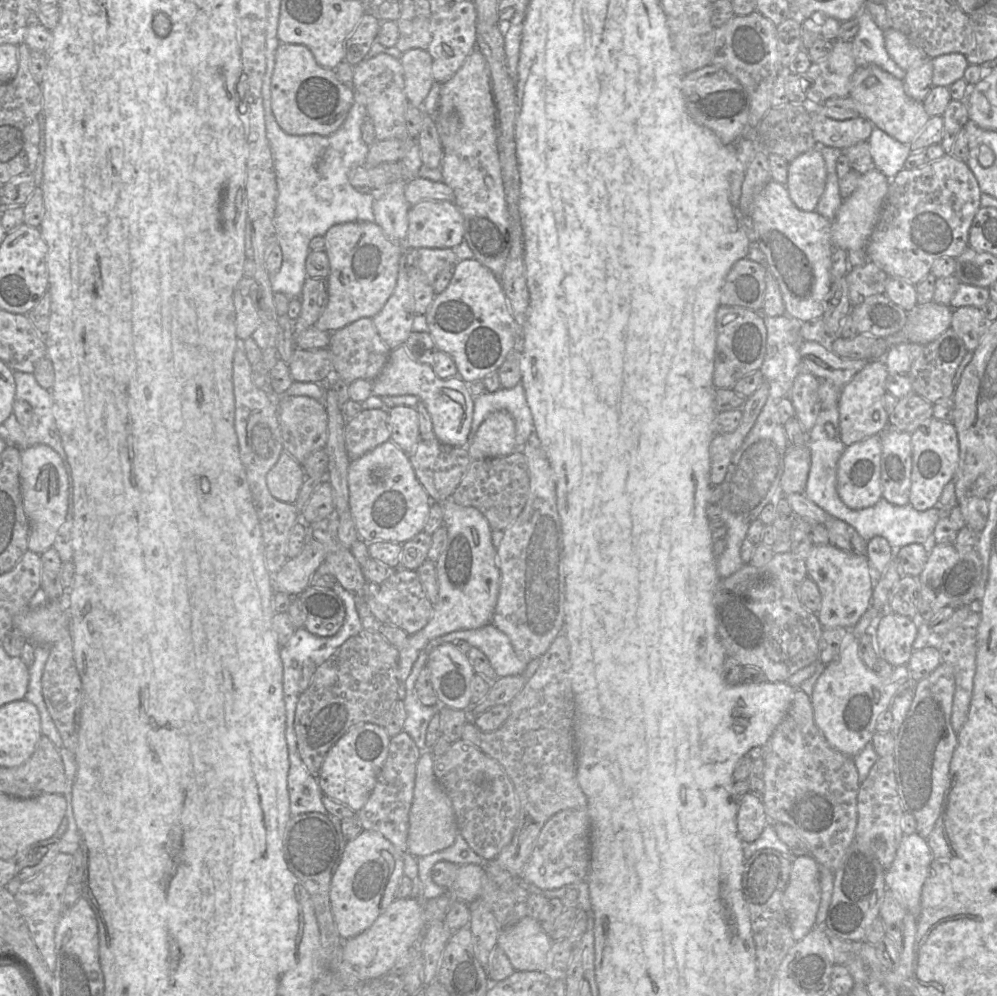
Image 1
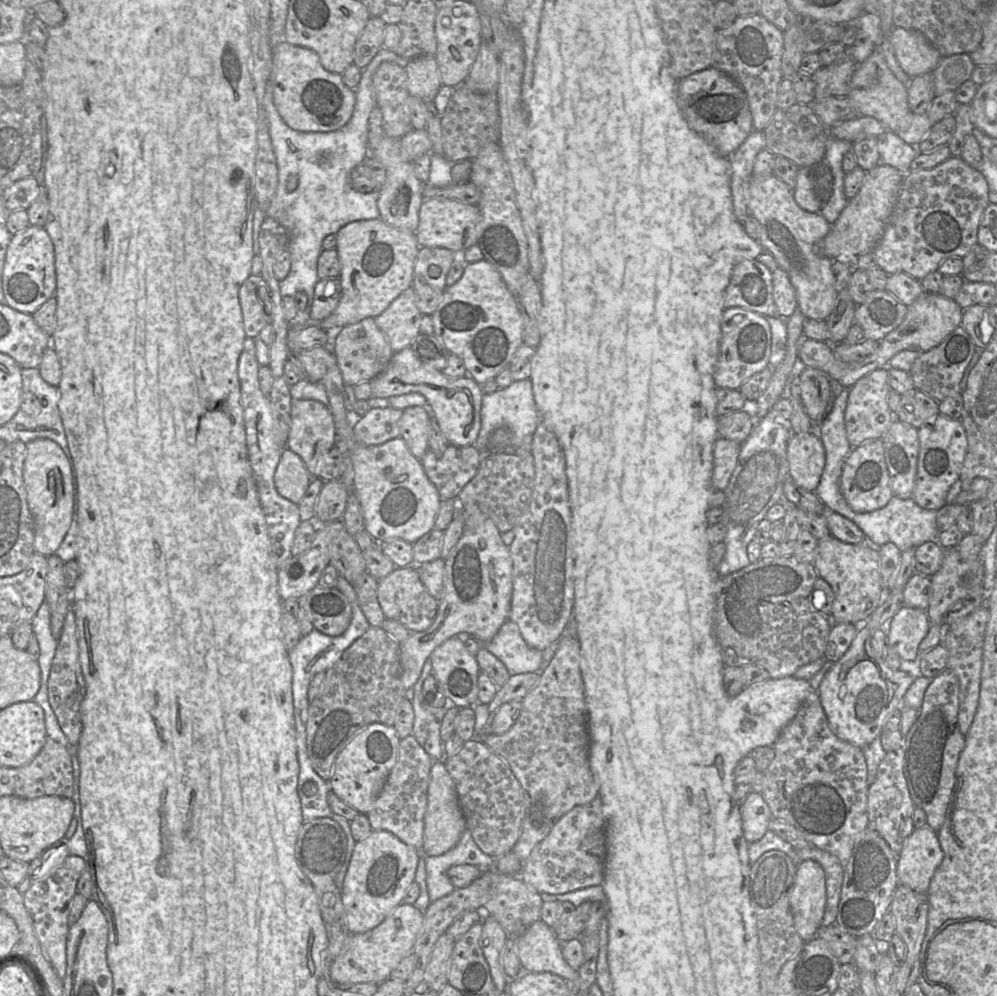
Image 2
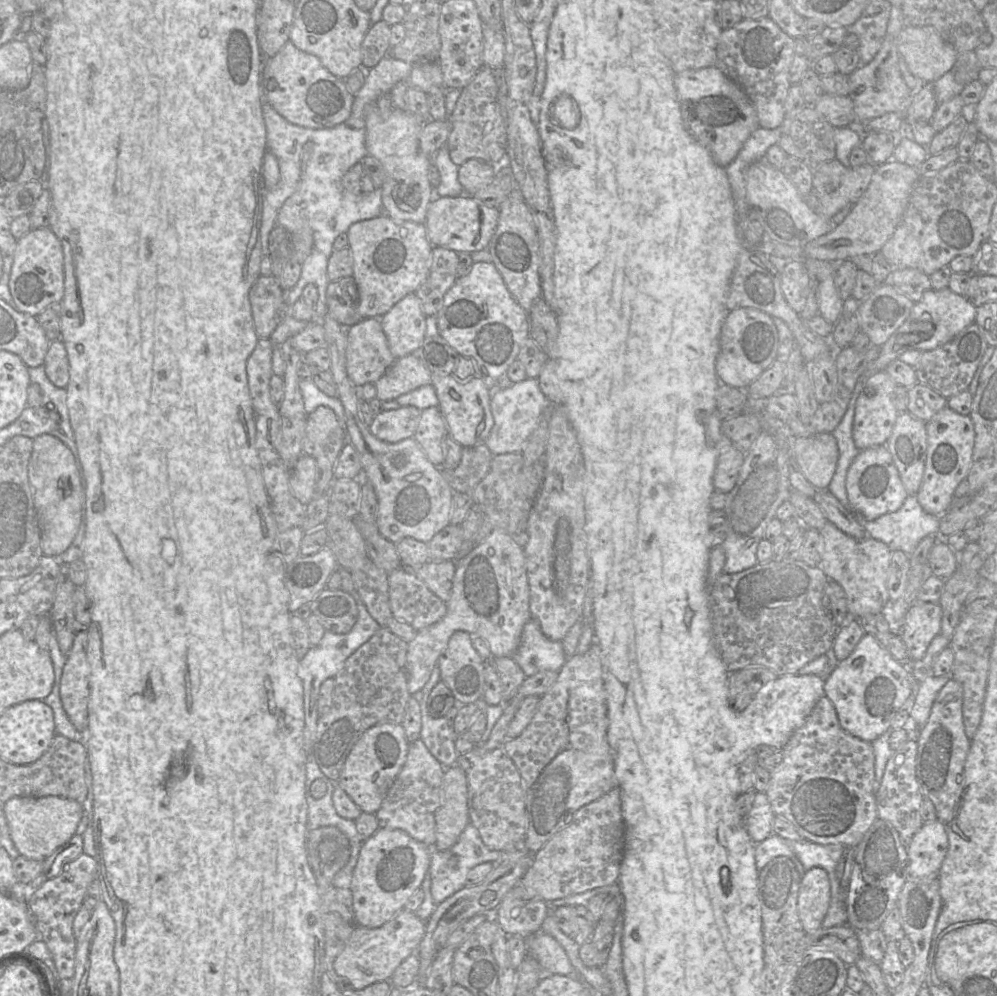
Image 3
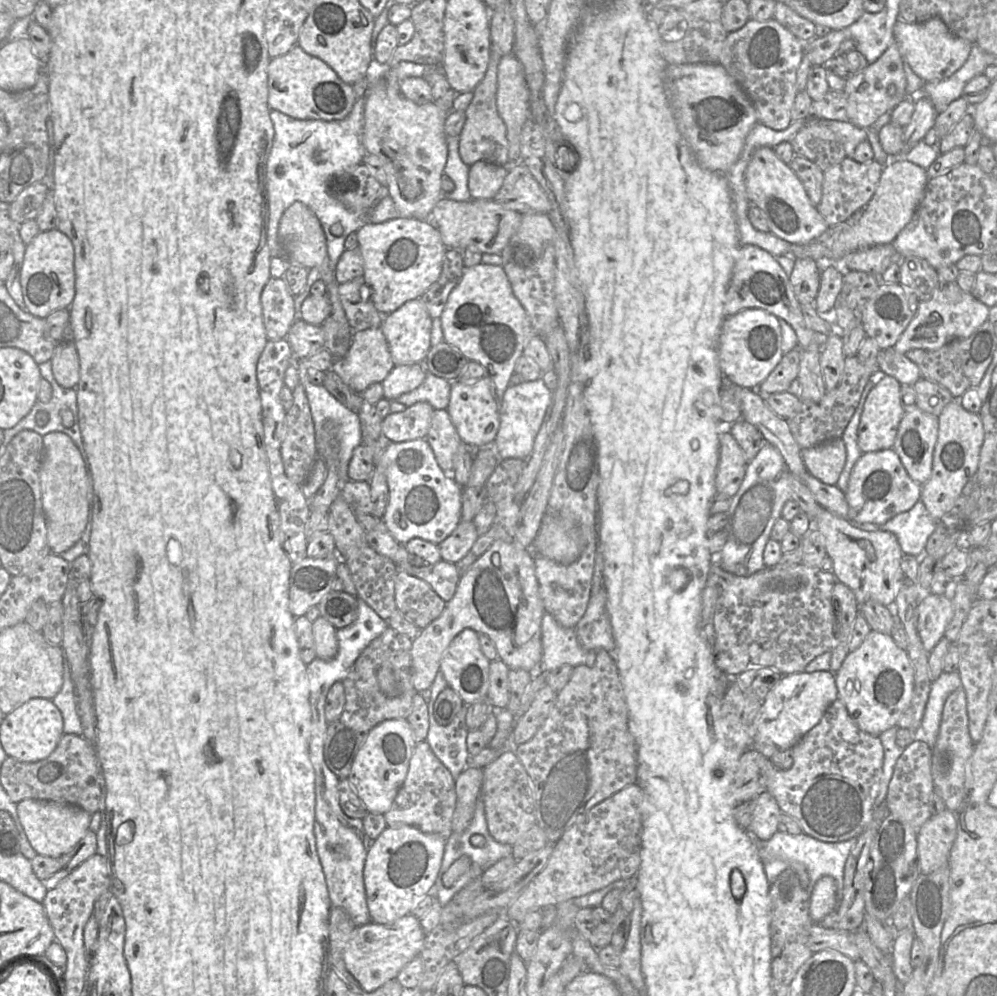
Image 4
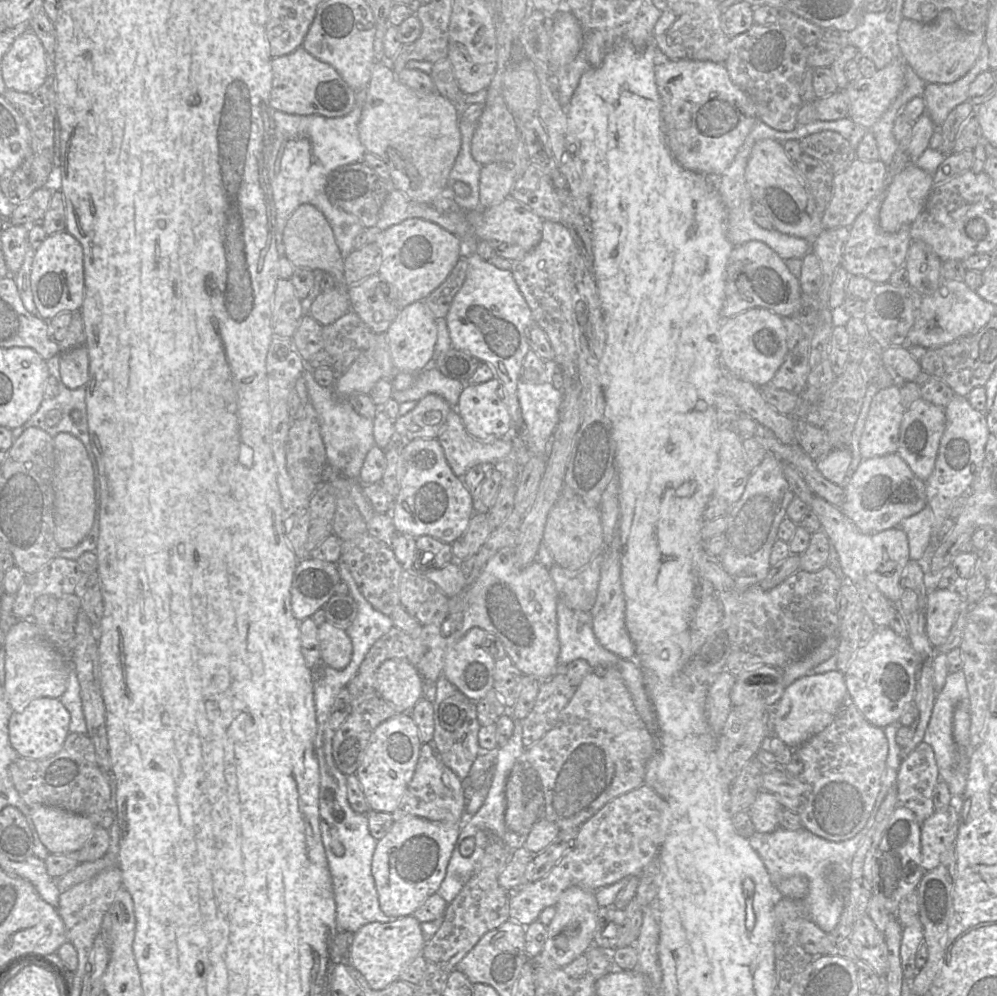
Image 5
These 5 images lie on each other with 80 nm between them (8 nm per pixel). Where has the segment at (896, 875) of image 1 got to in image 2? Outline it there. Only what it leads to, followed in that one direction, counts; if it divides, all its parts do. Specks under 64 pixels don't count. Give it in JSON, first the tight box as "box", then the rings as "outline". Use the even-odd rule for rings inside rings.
{"box":[898,826,943,893],"outline":[[[929,826],[915,829],[898,854],[899,885],[905,885],[918,893],[927,893],[943,858],[937,832]]]}

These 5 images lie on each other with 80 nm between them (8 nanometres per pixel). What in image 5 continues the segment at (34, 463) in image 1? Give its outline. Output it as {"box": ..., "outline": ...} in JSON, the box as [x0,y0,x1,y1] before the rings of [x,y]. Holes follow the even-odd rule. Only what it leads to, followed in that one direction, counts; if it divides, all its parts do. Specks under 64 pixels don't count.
{"box":[53,432,99,549],"outline":[[[62,432],[53,437],[56,455],[54,476],[54,537],[59,549],[77,546],[91,531],[97,517],[99,484],[83,443],[74,435]]]}

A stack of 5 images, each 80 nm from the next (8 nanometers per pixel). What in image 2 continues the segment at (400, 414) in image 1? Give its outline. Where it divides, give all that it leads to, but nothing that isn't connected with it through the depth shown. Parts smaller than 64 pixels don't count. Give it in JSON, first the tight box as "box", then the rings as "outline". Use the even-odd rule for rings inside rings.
{"box":[399,407,430,459],"outline":[[[408,407],[402,410],[399,420],[400,437],[418,459],[429,450],[430,415],[425,407]]]}

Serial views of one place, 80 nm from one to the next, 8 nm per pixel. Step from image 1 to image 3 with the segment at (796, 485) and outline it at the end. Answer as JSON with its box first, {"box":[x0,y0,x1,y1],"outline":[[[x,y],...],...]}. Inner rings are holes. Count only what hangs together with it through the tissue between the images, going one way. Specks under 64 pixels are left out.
{"box":[792,433,839,489],"outline":[[[832,433],[794,438],[792,458],[812,486],[827,489],[839,459],[836,439]]]}

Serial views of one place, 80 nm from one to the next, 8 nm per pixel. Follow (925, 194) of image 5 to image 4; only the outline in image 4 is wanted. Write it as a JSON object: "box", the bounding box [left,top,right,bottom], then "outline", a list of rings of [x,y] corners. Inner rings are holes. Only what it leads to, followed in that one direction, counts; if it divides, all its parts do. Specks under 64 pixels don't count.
{"box":[789,157,929,260],"outline":[[[897,157],[883,166],[875,193],[863,209],[847,221],[829,227],[822,235],[809,243],[792,244],[789,256],[794,259],[830,258],[841,260],[851,252],[892,243],[900,231],[911,221],[924,197],[929,178],[926,169]]]}

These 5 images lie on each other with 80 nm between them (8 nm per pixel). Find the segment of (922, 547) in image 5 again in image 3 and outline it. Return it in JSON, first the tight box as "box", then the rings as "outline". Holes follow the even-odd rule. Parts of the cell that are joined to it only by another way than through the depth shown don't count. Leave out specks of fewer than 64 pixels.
{"box":[856,495,940,555],"outline":[[[908,495],[900,509],[875,520],[856,516],[868,537],[884,542],[891,550],[910,555],[921,540],[939,535],[940,516],[923,510],[915,495]]]}

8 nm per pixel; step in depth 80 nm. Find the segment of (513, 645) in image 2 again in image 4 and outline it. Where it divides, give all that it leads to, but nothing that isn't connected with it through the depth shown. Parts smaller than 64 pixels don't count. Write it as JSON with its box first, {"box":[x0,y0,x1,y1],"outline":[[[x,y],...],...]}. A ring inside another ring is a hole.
{"box":[529,613,589,675],"outline":[[[545,613],[541,629],[542,659],[537,669],[529,671],[532,675],[557,669],[566,664],[573,667],[581,664],[587,665],[589,651],[580,645],[575,628],[563,627],[551,614]]]}

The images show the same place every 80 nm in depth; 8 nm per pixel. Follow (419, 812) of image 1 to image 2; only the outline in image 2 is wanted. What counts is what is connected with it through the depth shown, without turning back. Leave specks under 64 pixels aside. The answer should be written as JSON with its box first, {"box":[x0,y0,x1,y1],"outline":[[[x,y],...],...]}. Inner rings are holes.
{"box":[423,761,466,856],"outline":[[[433,761],[427,791],[427,809],[424,816],[423,856],[441,855],[456,845],[466,828],[454,781],[442,761]]]}

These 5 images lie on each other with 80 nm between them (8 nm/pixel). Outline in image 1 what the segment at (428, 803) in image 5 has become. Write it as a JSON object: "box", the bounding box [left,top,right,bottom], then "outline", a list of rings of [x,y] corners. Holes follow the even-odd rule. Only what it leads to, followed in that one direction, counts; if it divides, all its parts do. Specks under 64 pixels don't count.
{"box":[356,731,421,853],"outline":[[[402,731],[391,737],[388,756],[377,776],[376,785],[366,804],[356,812],[363,830],[381,834],[404,853],[407,853],[409,812],[413,801],[416,765],[421,753],[406,732]]]}

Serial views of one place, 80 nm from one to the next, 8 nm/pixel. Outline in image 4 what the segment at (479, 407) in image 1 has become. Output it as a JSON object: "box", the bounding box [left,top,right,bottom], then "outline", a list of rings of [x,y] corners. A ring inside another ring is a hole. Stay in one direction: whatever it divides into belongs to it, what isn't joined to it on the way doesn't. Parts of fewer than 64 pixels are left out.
{"box":[492,378,552,460],"outline":[[[541,378],[511,385],[503,393],[499,399],[500,427],[492,445],[501,459],[524,460],[532,452],[536,435],[552,402],[552,395],[552,391]]]}

